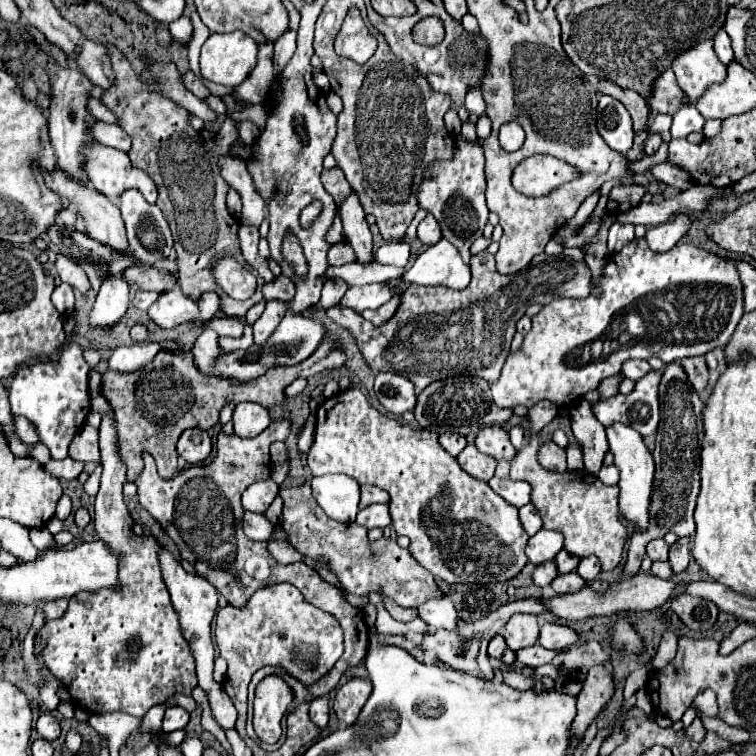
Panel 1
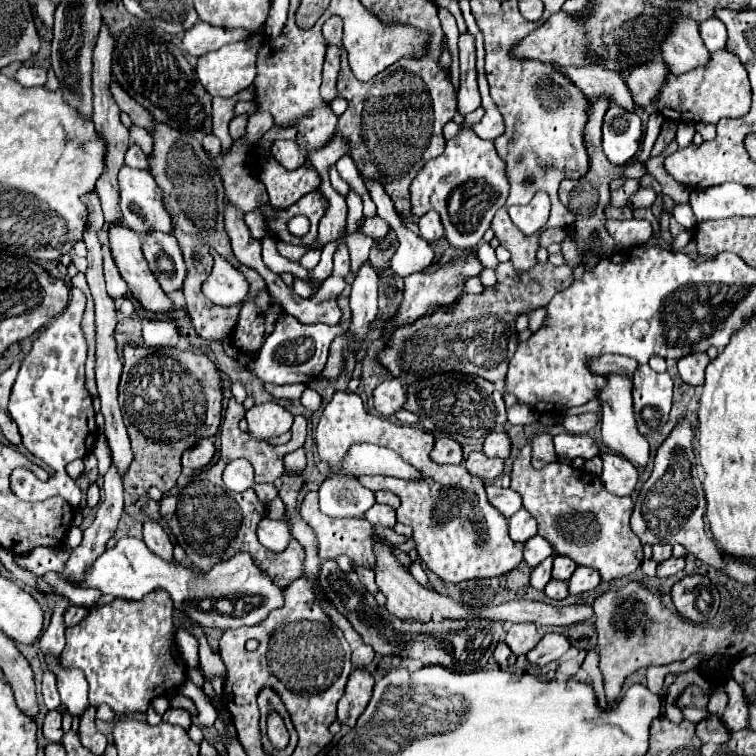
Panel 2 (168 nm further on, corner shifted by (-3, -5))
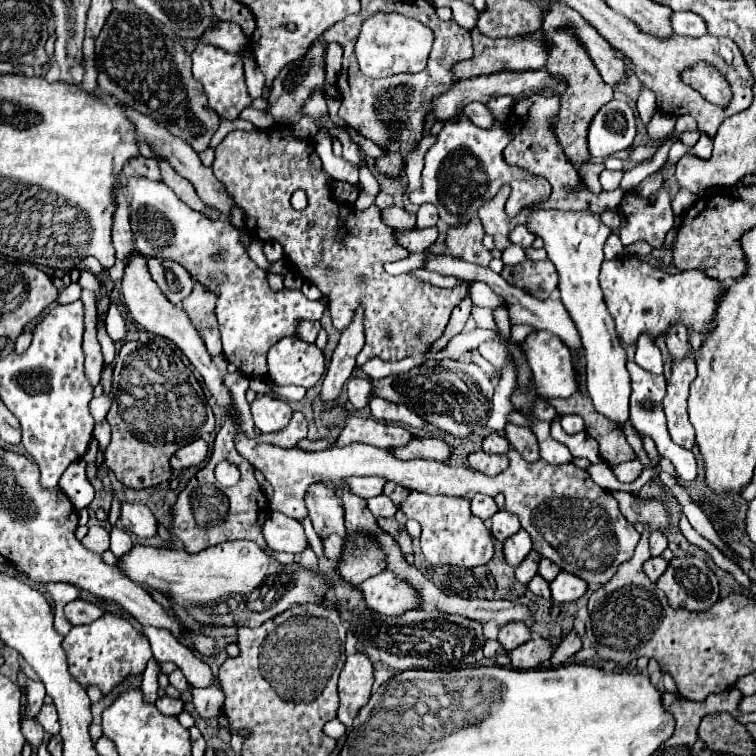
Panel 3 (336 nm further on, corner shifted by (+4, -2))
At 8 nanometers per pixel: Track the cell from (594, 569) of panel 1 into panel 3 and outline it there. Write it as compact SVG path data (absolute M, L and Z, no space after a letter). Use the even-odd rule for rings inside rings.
M561 571L551 583L551 599L557 603L569 603L579 599L585 591L587 591L587 583L583 579L577 579L575 575L569 575L565 571Z

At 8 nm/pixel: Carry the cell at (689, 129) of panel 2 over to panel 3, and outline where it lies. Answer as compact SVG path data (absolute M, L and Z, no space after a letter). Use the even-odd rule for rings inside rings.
M673 141L662 144L656 154L649 160L636 164L631 170L625 171L620 183L624 192L633 191L645 178L660 170L668 159L668 153L673 146Z

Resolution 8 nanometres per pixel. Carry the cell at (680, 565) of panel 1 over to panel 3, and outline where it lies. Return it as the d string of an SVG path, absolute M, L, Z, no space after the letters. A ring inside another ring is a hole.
M651 557L651 559L647 559L645 563L643 563L643 569L645 569L645 573L647 573L647 577L651 579L651 583L655 583L661 575L663 575L663 571L667 569L667 561L663 559L663 557Z

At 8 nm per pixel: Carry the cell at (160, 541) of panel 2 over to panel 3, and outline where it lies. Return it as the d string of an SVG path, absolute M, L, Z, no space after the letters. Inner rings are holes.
M121 503L119 519L125 531L135 533L137 537L153 537L157 533L157 521L153 513L141 503Z

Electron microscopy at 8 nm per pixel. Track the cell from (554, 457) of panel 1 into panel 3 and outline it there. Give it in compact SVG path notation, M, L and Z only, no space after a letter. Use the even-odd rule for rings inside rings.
M507 423L505 437L513 445L513 449L517 449L517 453L525 457L525 461L533 463L539 459L539 445L537 445L533 431L529 431L529 427L519 427L519 425Z

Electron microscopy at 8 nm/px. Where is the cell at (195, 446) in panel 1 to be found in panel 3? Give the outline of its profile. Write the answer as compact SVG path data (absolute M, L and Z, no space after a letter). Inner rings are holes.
M197 439L185 447L181 447L173 457L171 457L171 469L187 469L187 467L197 467L205 461L207 457L207 443L203 439Z

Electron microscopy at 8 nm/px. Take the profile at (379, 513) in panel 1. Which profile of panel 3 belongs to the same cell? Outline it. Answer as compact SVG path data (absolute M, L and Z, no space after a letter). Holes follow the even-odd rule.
M377 495L377 497L369 499L367 503L369 503L369 511L371 511L377 519L379 519L379 517L393 517L393 515L397 513L395 503L393 503L389 497L385 497L385 495Z

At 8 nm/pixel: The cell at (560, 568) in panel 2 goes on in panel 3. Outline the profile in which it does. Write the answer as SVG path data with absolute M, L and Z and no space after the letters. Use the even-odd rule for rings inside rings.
M541 559L541 561L539 561L539 575L541 575L545 581L553 581L559 571L561 571L561 569L559 569L555 563L551 563L549 559Z

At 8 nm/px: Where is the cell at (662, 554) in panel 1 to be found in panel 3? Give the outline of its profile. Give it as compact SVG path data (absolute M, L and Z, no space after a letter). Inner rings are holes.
M653 531L649 535L649 545L651 545L651 557L657 557L667 549L667 537L661 531Z

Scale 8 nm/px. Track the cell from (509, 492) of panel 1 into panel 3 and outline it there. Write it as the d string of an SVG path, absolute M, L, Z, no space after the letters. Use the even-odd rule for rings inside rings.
M477 493L477 495L471 497L471 511L473 511L475 517L479 517L479 519L485 521L485 519L489 519L493 513L497 513L497 503L495 503L493 497L487 497L487 495Z

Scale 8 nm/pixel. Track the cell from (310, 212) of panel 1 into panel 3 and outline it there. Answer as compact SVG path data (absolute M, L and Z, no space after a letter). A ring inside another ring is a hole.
M281 125L281 131L253 129L229 133L225 141L215 149L213 173L227 187L227 193L231 195L235 205L245 211L247 231L261 241L281 243L285 251L285 261L295 269L295 273L303 281L317 285L321 293L327 295L329 313L339 333L349 327L359 307L365 309L363 313L365 347L357 355L359 367L371 357L381 357L385 361L401 361L413 353L427 353L429 347L443 335L453 307L467 295L467 285L441 289L415 277L413 273L405 273L399 277L391 277L389 273L385 273L383 265L387 261L405 259L409 257L409 251L397 243L395 231L383 223L381 209L377 205L371 205L365 211L357 211L349 205L341 205L335 201L335 197L331 195L333 179L323 171L313 141L295 137L291 125ZM295 189L303 189L307 193L309 205L303 211L295 211L291 207L289 199Z

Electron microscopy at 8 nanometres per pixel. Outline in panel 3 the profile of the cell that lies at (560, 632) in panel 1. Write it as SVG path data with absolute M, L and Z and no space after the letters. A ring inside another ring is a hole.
M531 639L509 653L513 669L535 669L551 657L553 649L547 639Z

